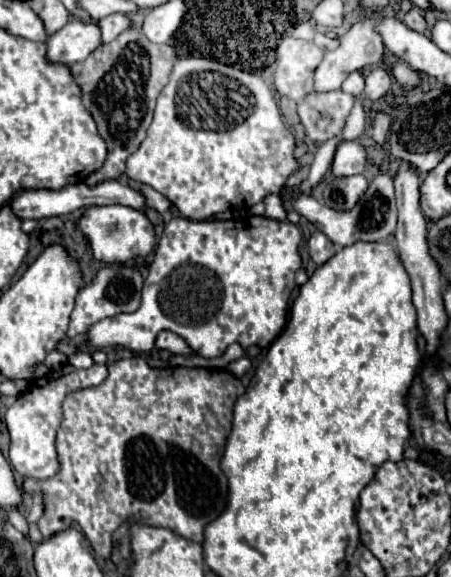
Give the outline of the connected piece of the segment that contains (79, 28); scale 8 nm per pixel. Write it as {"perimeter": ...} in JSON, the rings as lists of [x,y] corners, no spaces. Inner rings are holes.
{"perimeter":[[[69,20],[67,26],[63,26],[57,34],[53,34],[53,36],[47,40],[47,62],[73,66],[75,62],[85,60],[99,44],[101,44],[101,32],[97,30],[97,22],[83,24],[81,20]]]}

